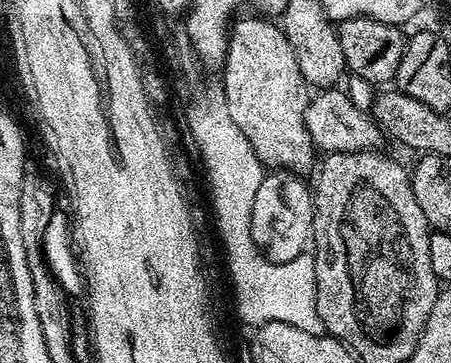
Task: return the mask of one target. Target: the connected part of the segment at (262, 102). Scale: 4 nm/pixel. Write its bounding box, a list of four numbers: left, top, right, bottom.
[221,17,317,173]

